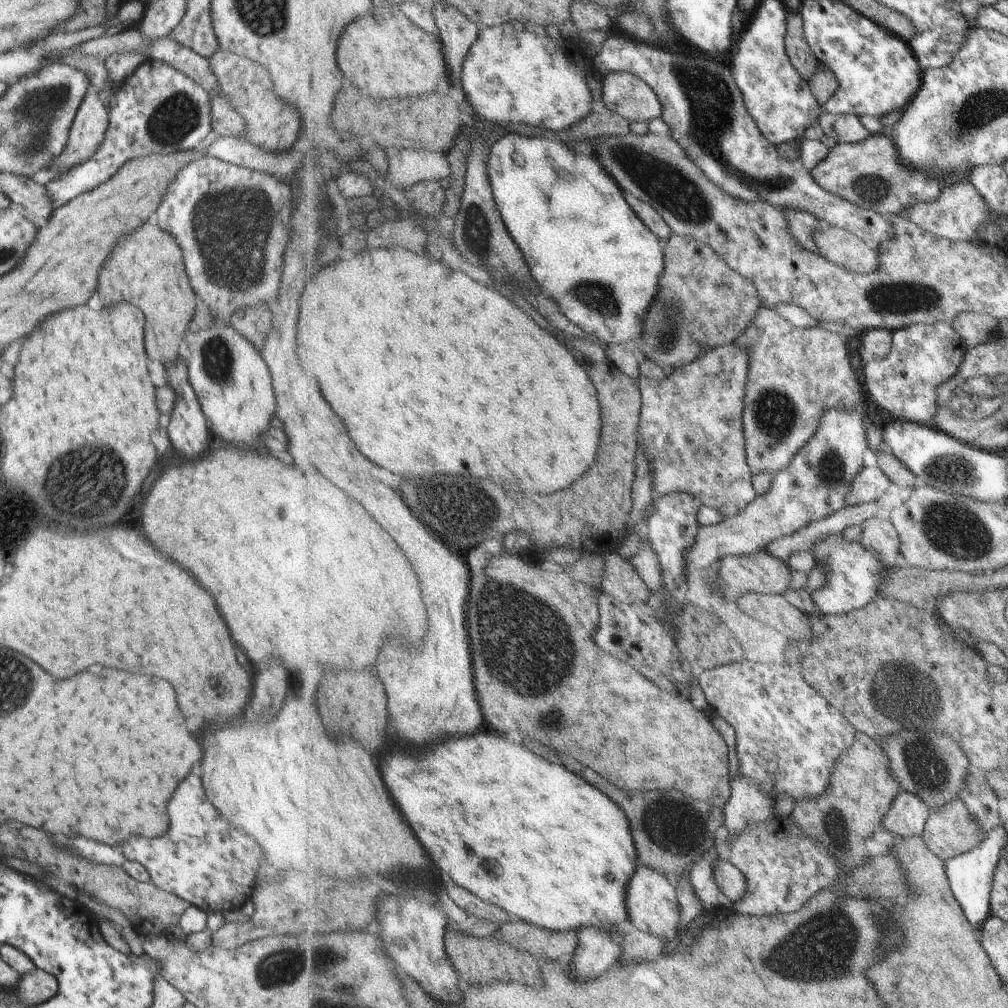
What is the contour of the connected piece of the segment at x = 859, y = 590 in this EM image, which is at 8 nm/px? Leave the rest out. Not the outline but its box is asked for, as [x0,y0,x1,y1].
[809,534,887,615]

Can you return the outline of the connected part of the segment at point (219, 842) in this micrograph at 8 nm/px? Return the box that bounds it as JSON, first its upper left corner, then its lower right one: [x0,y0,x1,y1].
[121,774,262,912]

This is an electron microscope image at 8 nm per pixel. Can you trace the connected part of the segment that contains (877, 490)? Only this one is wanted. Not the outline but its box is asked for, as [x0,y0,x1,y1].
[847,465,891,506]

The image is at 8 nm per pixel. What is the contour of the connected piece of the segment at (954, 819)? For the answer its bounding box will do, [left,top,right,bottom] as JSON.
[922,798,986,862]

